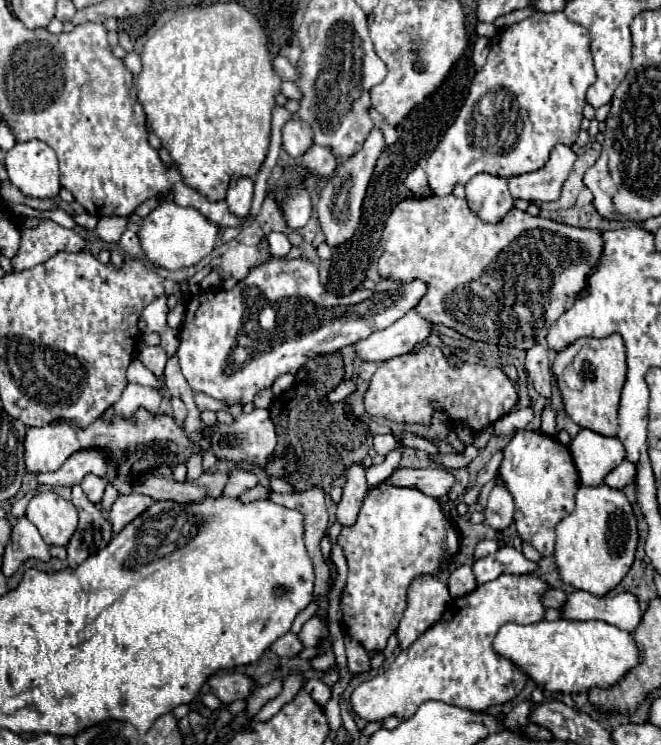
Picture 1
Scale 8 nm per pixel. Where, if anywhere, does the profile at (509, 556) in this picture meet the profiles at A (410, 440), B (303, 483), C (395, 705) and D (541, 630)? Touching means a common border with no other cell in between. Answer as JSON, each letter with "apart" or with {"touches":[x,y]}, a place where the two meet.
{"A":"apart","B":"apart","C":{"touches":[505,573]},"D":"apart"}

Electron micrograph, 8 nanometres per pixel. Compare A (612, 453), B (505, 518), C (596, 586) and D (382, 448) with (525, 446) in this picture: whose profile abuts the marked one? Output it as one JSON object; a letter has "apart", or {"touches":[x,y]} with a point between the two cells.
{"A":{"touches":[574,464]},"B":{"touches":[511,494]},"C":{"touches":[563,518]},"D":"apart"}

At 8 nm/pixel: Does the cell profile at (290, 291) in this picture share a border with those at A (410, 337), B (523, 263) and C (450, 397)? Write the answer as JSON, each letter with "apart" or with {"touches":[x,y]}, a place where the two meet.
{"A":{"touches":[385,327]},"B":{"touches":[409,281]},"C":"apart"}

